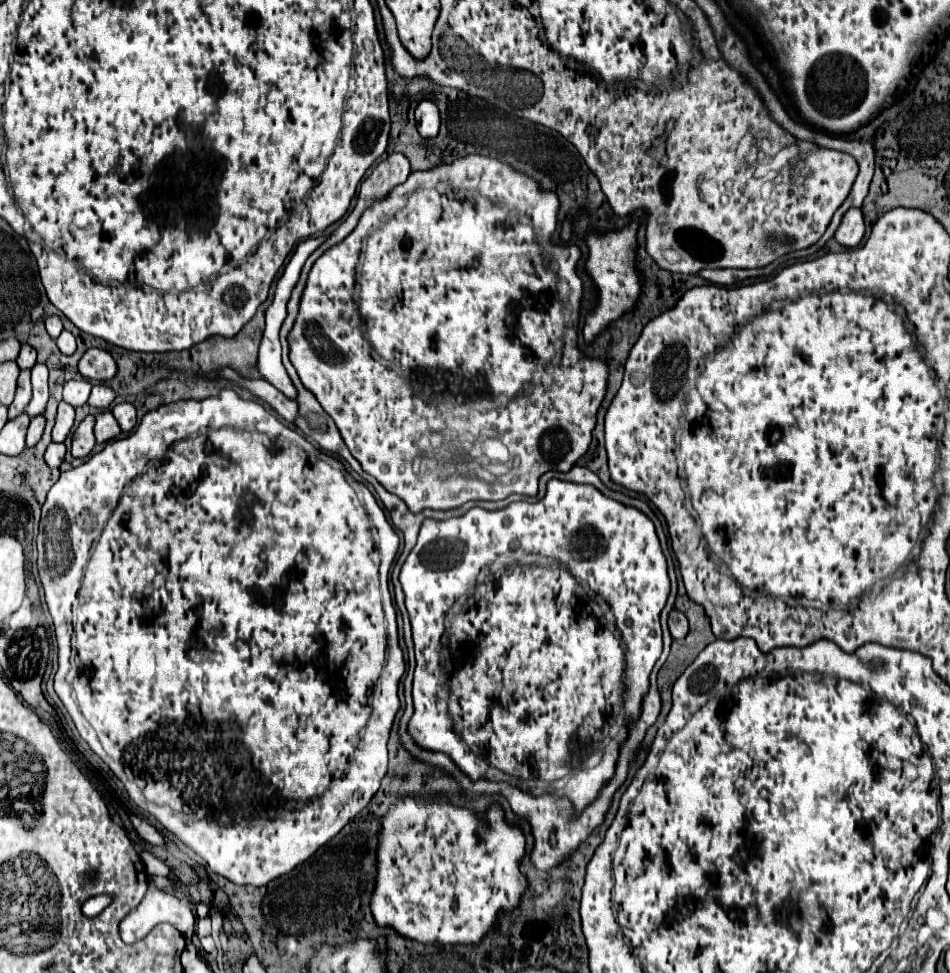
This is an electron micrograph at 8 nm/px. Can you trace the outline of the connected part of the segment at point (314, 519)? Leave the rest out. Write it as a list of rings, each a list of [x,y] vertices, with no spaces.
[[[222,390],[218,396],[206,398],[206,400],[180,400],[180,402],[164,404],[156,410],[150,410],[130,436],[108,442],[102,452],[94,454],[82,466],[62,472],[60,480],[48,492],[48,498],[42,506],[42,520],[40,520],[40,534],[38,534],[38,572],[40,572],[40,582],[44,586],[46,604],[54,620],[54,632],[58,636],[60,668],[58,668],[58,674],[54,676],[54,690],[58,698],[62,700],[62,704],[66,706],[68,714],[72,716],[82,738],[118,776],[118,780],[126,786],[130,798],[140,808],[148,810],[166,830],[170,830],[184,844],[188,844],[210,866],[212,872],[228,878],[234,884],[264,886],[272,882],[274,878],[290,872],[292,868],[308,860],[320,846],[332,840],[350,822],[350,818],[354,818],[360,810],[368,806],[368,802],[380,788],[380,780],[384,778],[388,770],[386,746],[388,746],[390,730],[392,730],[396,712],[400,710],[398,682],[406,669],[403,651],[399,645],[397,613],[389,590],[389,572],[396,558],[396,552],[398,552],[398,536],[394,534],[392,526],[388,524],[384,516],[384,510],[378,506],[376,498],[369,489],[348,474],[338,459],[320,452],[318,448],[314,448],[310,442],[304,440],[301,433],[286,428],[286,425],[258,401],[240,398],[234,390]]]

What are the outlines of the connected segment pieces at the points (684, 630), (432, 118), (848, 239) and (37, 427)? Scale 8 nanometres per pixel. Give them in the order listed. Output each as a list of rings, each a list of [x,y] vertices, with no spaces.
[[[672,610],[670,616],[668,616],[668,626],[670,626],[670,634],[672,638],[676,640],[682,640],[686,634],[688,634],[688,620],[682,612],[678,610]]]
[[[422,100],[416,108],[416,126],[424,138],[434,138],[440,128],[438,106],[432,100]]]
[[[852,208],[844,214],[834,238],[838,240],[838,244],[846,246],[846,248],[854,248],[862,242],[864,238],[864,220],[862,220],[862,210]]]
[[[44,416],[32,418],[32,422],[30,422],[30,426],[28,426],[28,436],[26,436],[26,444],[28,444],[28,446],[38,444],[38,440],[42,438],[44,426],[46,426],[46,418],[44,418]]]

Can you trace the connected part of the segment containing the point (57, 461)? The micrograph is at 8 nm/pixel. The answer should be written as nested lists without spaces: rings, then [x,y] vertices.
[[[52,442],[52,444],[46,448],[46,454],[44,454],[46,464],[48,464],[50,468],[58,468],[58,466],[62,464],[62,460],[64,460],[64,454],[66,454],[66,446]]]

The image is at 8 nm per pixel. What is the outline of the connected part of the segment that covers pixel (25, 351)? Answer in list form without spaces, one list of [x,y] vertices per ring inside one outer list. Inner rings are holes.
[[[22,344],[20,354],[18,354],[18,358],[16,358],[16,364],[18,364],[20,368],[32,368],[34,362],[36,362],[36,350],[34,350],[30,344]]]

